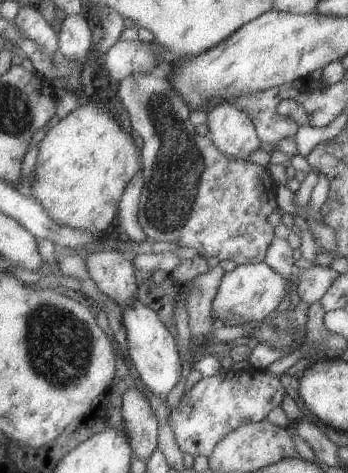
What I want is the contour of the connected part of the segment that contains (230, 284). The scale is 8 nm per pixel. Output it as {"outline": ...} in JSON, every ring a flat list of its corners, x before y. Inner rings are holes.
{"outline":[[264,261,237,265,232,271,224,272,211,301,213,324,234,327,244,323,260,322,277,308,285,294,286,283,287,281]]}

